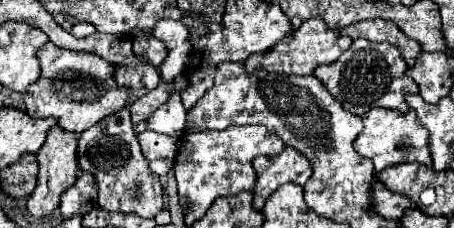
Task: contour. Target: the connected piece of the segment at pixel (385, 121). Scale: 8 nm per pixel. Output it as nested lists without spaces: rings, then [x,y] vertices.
[[[371,108],[361,118],[365,122],[365,128],[361,136],[357,136],[355,140],[355,152],[359,156],[373,160],[377,170],[375,174],[379,174],[379,170],[385,170],[389,166],[403,164],[403,162],[419,162],[425,166],[433,166],[429,156],[429,144],[427,144],[429,134],[425,132],[425,128],[421,128],[421,124],[417,124],[417,116],[413,110],[403,114],[403,112],[387,110],[387,108]]]

